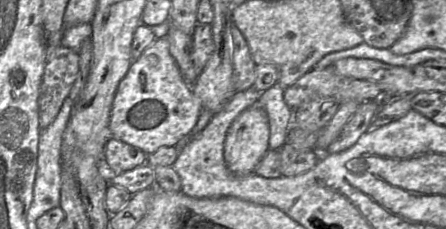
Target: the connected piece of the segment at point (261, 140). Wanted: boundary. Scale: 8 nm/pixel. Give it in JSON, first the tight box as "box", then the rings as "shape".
{"box":[224,101,269,175],"shape":[[[257,101],[242,111],[230,125],[224,142],[224,161],[227,168],[236,175],[255,172],[255,168],[269,149],[269,120],[266,111]]]}

